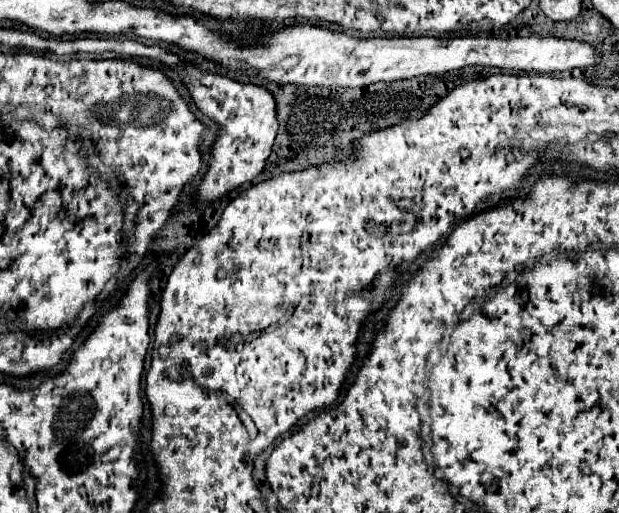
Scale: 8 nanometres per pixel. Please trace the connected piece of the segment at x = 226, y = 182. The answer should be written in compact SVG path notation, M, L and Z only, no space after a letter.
M201 68L197 70L197 80L189 84L189 92L197 108L221 124L221 132L213 146L209 172L205 174L203 184L195 190L195 196L201 204L211 204L217 198L227 196L231 190L253 182L261 174L279 128L277 102L263 86L241 84L223 74L211 74Z

